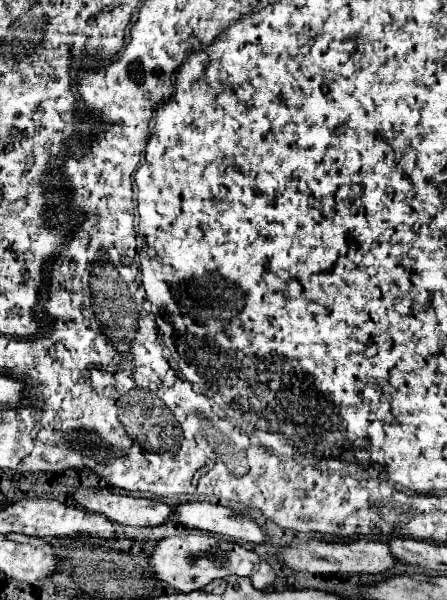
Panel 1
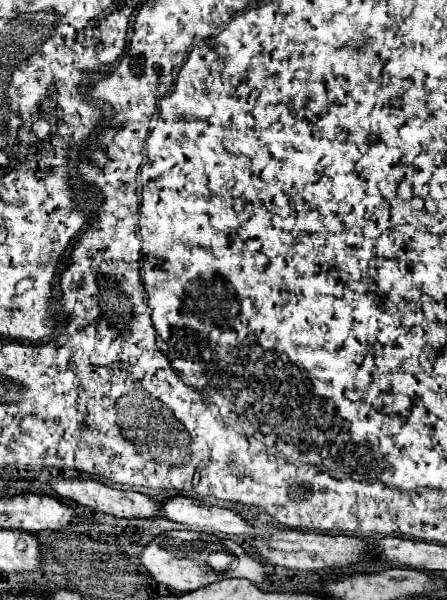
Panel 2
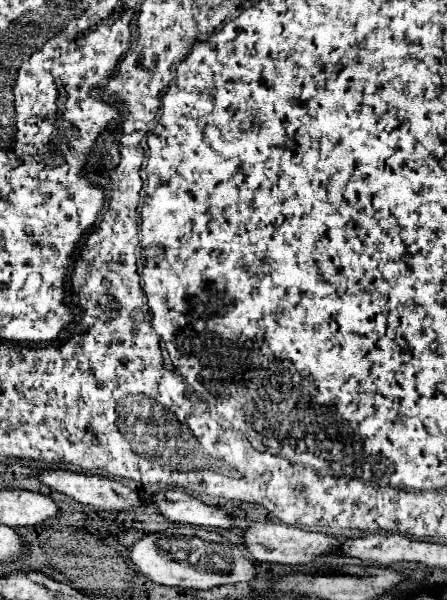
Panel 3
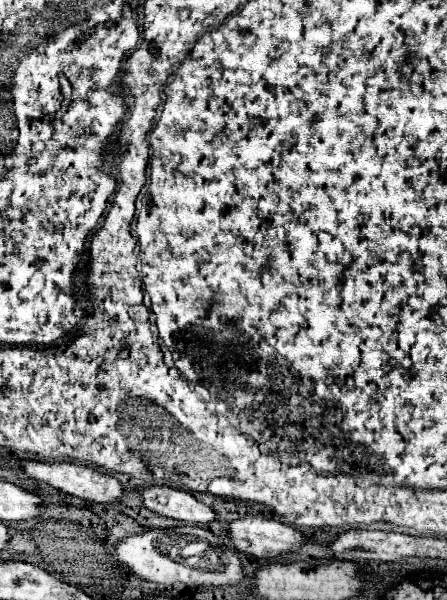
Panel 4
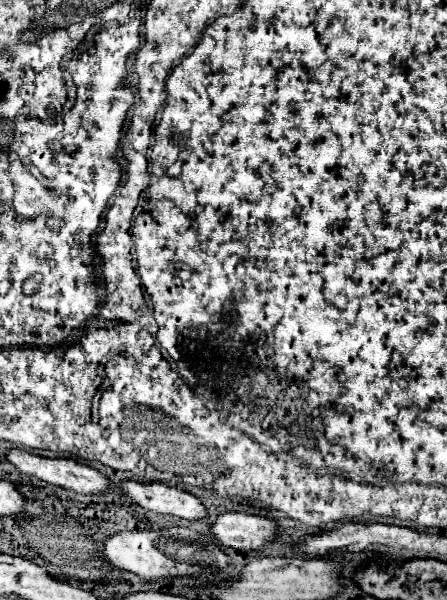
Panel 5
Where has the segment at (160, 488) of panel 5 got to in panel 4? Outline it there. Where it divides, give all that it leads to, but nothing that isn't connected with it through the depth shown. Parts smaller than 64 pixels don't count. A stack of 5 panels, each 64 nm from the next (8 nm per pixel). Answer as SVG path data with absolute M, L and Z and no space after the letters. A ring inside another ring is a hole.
M148 486L138 488L142 504L162 516L186 520L186 522L212 522L216 518L214 510L196 500L190 492L174 490L168 486Z

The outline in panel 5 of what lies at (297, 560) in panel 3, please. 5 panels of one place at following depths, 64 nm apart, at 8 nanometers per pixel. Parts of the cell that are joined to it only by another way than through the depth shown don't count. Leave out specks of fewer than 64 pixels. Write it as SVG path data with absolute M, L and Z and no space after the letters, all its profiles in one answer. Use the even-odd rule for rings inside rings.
M224 512L210 526L210 534L234 550L260 550L276 534L276 522L264 516Z

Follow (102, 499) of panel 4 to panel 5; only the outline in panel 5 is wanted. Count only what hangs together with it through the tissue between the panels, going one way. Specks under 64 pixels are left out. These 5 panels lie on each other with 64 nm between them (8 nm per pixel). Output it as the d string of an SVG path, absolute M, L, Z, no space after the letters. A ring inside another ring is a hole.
M12 448L6 458L20 472L38 476L48 484L70 488L82 494L98 494L108 490L108 480L100 472L72 458L44 458L22 448Z

